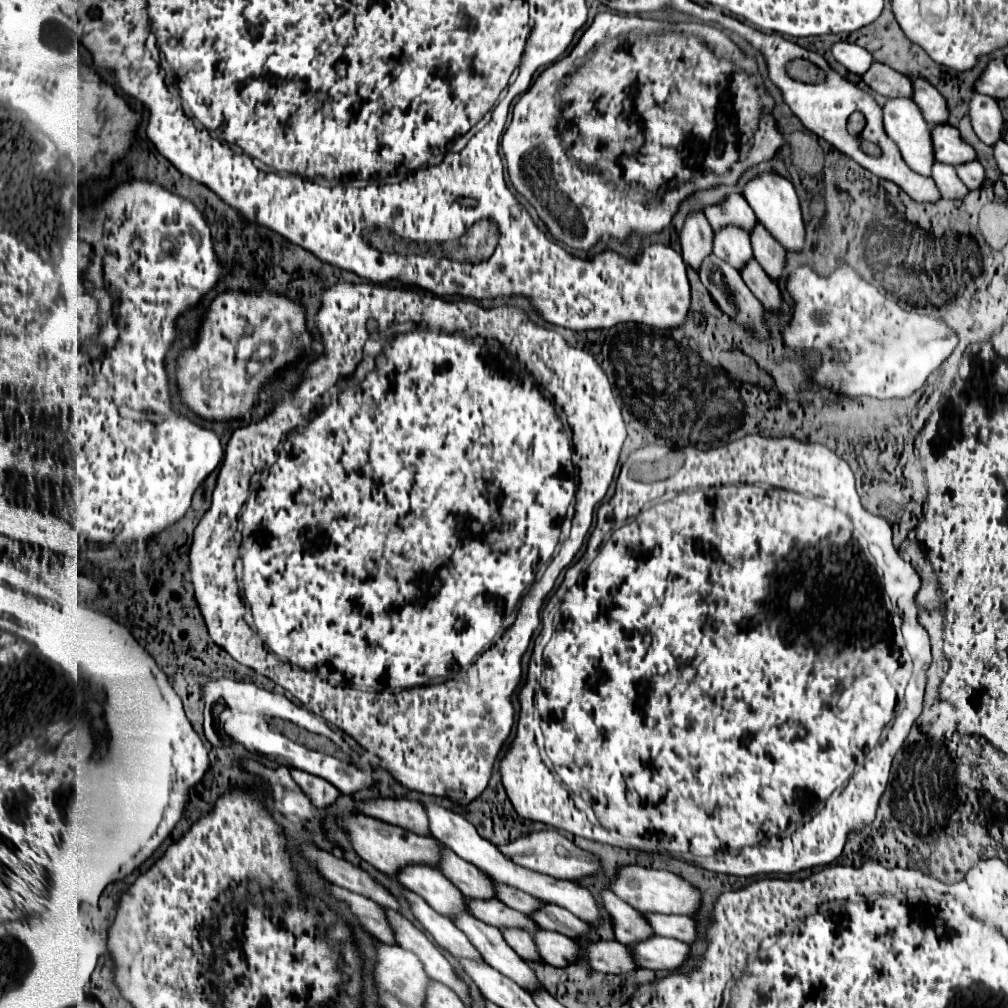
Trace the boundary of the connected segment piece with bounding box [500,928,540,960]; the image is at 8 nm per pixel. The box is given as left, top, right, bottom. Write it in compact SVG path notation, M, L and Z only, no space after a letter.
M500 928L502 938L510 944L510 948L524 960L540 960L536 956L536 946L532 944L532 936L524 928Z

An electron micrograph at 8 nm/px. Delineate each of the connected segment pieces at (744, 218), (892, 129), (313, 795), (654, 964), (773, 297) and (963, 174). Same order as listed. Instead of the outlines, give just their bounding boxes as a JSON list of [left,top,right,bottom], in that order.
[[704,194,756,230],[882,98,934,176],[290,770,340,808],[628,936,690,970],[740,258,782,310],[956,160,984,190]]

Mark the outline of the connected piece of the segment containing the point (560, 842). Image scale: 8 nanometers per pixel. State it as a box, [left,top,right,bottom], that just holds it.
[498,830,598,880]

